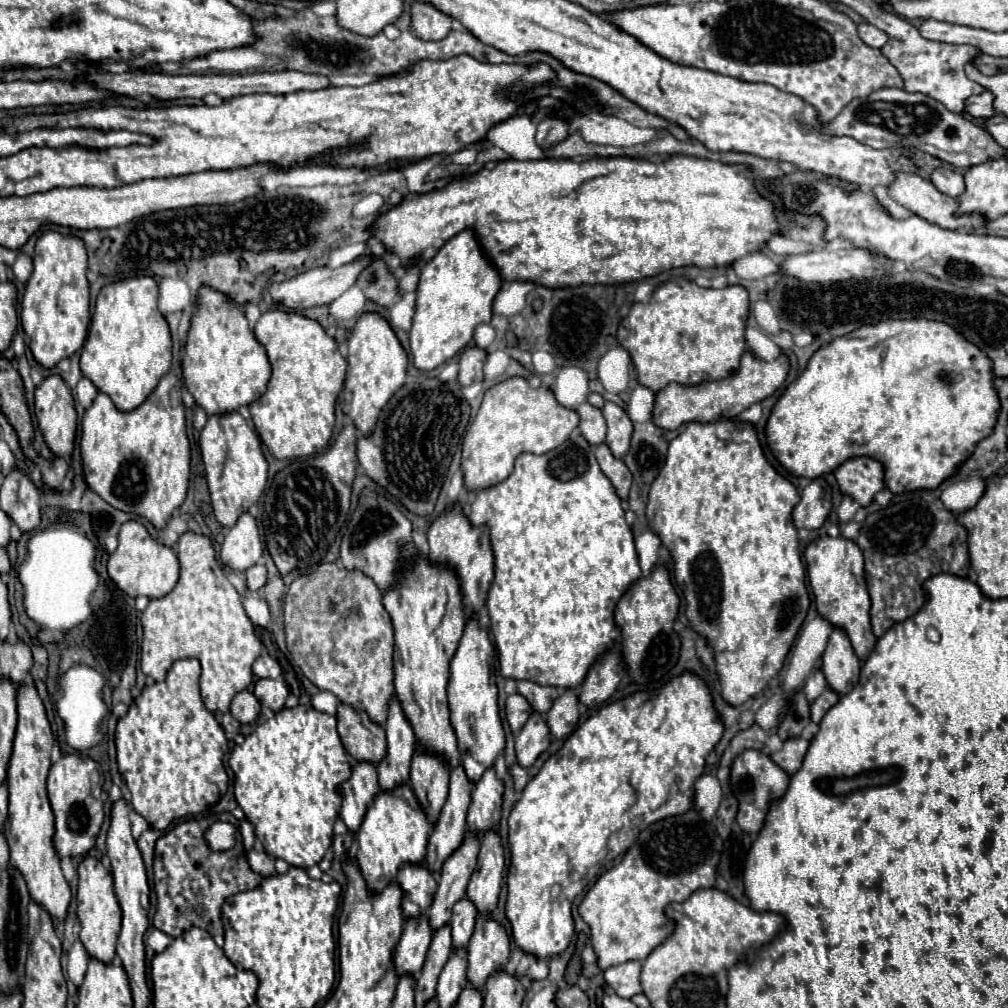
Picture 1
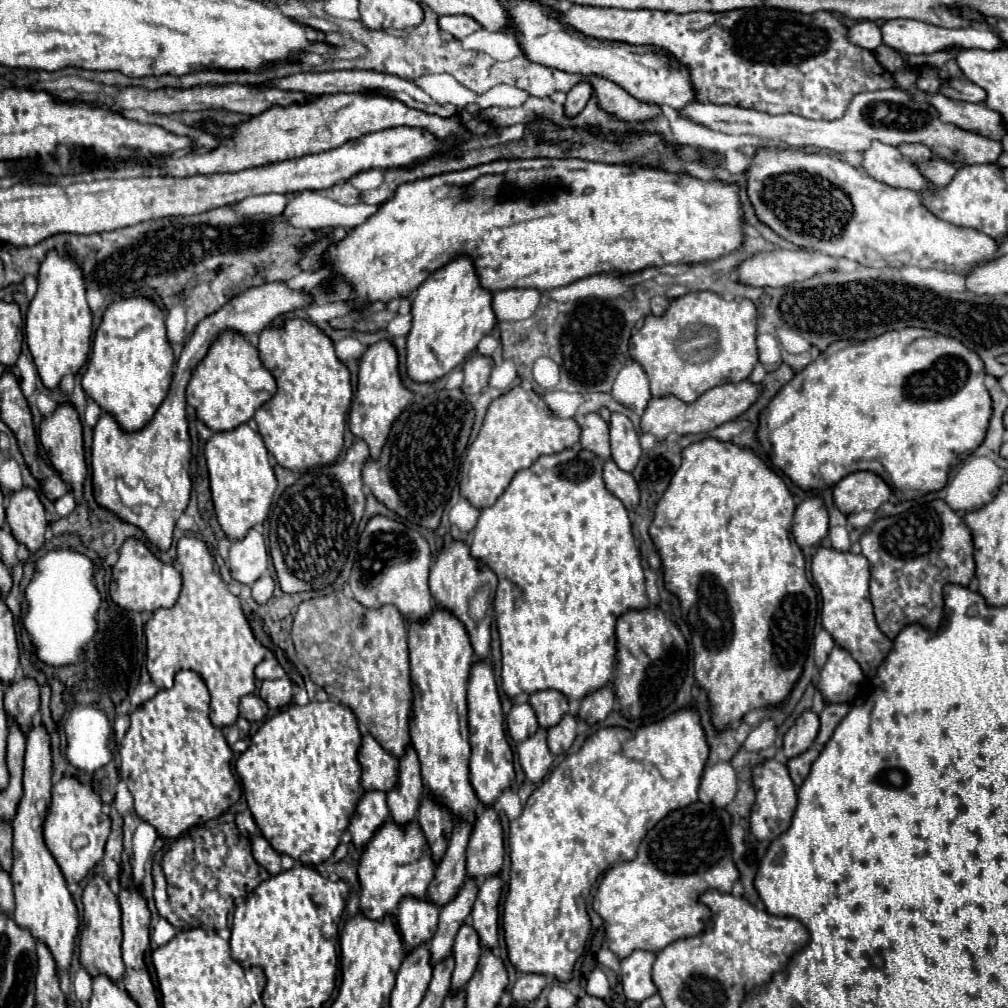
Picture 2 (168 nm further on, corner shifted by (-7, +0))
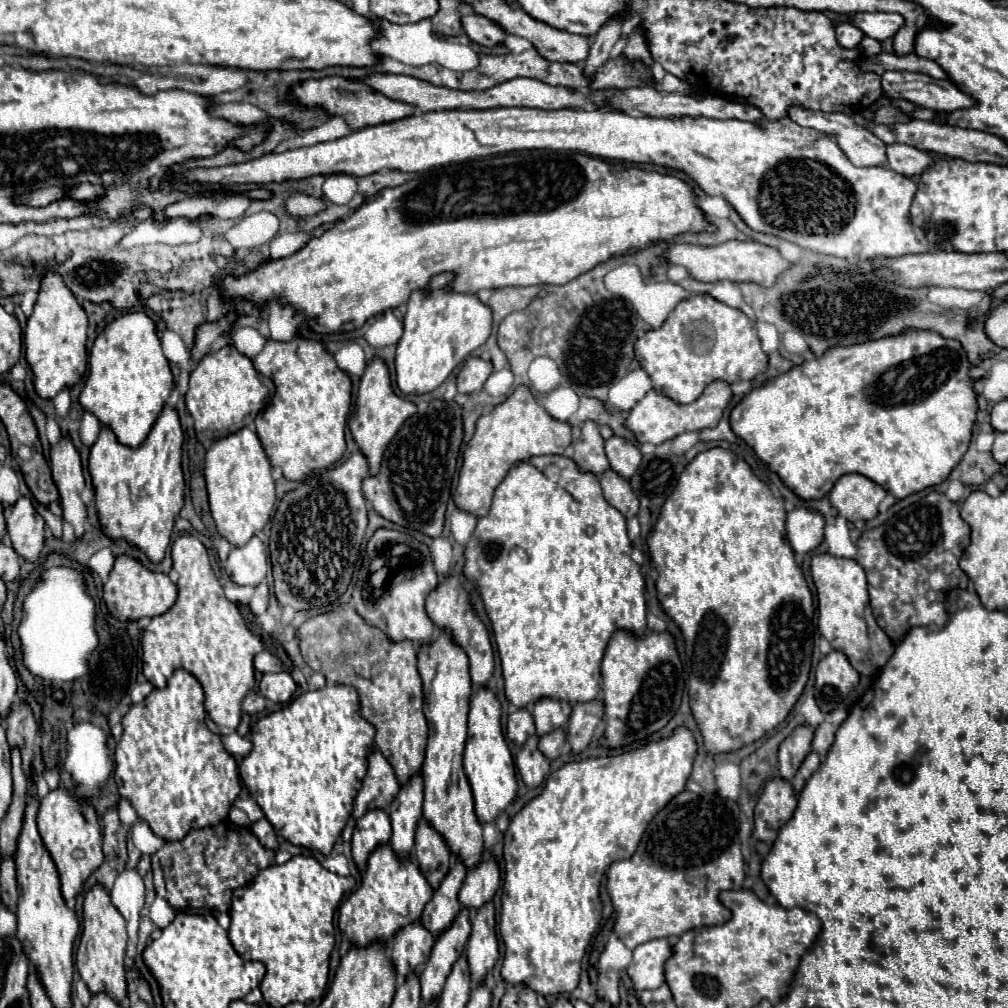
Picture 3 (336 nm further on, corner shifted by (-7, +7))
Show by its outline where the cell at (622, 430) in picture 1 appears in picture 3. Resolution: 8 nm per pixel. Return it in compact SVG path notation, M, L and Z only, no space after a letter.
M610 437L606 441L604 449L606 449L610 469L614 473L618 473L620 477L630 479L638 471L640 461L642 461L642 453L630 441L626 441L622 437Z

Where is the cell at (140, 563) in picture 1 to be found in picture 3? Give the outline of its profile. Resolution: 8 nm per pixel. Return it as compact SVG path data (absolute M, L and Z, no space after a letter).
M128 555L116 557L114 569L110 571L110 579L104 583L102 597L110 615L118 621L138 621L140 617L156 617L166 613L176 601L178 589L164 573L154 573L144 569L136 559Z

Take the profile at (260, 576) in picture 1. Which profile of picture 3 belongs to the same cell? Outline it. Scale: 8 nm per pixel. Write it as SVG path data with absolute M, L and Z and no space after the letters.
M260 583L260 587L256 587L254 597L250 601L250 609L252 609L254 615L260 615L260 613L266 611L266 607L268 607L268 595L270 595L268 585L266 583Z

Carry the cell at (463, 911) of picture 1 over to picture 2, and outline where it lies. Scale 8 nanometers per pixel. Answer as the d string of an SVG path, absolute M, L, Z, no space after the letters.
M464 922L456 934L454 940L454 960L456 960L456 968L452 974L452 990L462 990L468 982L468 978L472 978L478 958L482 954L482 946L480 946L480 938L478 932Z

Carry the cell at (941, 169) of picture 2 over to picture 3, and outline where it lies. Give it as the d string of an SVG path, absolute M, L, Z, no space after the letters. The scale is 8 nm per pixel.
M904 143L888 145L886 157L888 157L888 167L892 171L908 175L908 177L920 175L924 171L924 167L928 167L928 163L932 163L932 159L926 151L920 151L912 145L904 145Z

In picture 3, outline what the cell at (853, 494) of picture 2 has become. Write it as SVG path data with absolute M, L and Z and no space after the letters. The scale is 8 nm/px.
M858 473L842 475L828 495L832 507L836 507L838 513L850 523L858 519L868 521L876 517L878 505L884 497L886 491L878 483Z

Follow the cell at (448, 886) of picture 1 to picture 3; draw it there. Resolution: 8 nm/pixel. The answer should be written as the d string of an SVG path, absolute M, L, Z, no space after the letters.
M462 909L452 927L436 939L432 955L420 973L420 989L424 1003L434 1001L442 993L444 981L450 975L452 965L464 955L470 931L470 911Z

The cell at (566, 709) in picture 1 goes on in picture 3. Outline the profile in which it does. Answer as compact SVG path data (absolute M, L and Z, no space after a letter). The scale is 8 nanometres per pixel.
M560 729L560 731L552 731L552 733L540 737L540 741L538 741L538 749L552 761L552 759L556 759L556 757L560 755L560 749L562 749L564 741L566 741L564 729Z

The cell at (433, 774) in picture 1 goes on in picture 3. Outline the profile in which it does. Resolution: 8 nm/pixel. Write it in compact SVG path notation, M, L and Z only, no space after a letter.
M422 819L416 831L414 861L418 863L422 875L432 889L438 889L446 873L450 871L450 857L452 853L446 847L442 835Z

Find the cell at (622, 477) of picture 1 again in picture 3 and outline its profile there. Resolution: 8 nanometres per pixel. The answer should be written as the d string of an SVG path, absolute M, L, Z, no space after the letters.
M608 469L602 477L600 477L600 485L602 485L602 491L604 491L604 499L616 507L626 519L632 519L636 517L638 513L638 499L630 487L630 483L616 475L612 469Z

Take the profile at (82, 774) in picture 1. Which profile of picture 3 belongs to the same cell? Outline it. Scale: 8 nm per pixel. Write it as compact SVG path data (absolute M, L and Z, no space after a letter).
M54 789L44 799L40 799L38 831L44 841L44 847L48 849L50 857L58 869L62 897L64 897L64 901L70 901L82 891L84 881L104 861L98 815L90 805L82 805L70 791Z

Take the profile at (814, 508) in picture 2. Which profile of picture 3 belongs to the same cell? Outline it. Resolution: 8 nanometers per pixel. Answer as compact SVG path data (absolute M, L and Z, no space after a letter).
M798 507L786 517L786 533L794 553L808 553L824 539L824 517L818 511Z

